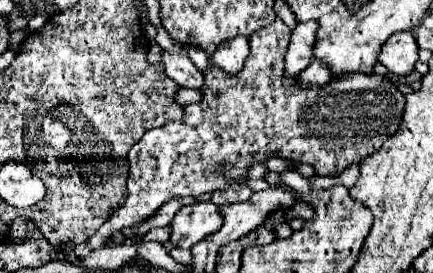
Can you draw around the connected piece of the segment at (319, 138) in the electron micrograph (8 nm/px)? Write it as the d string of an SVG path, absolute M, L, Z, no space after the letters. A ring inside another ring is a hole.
M276 19L268 27L250 35L250 55L238 75L228 75L210 65L210 69L204 71L206 81L200 89L204 99L200 103L186 105L182 121L166 123L164 127L146 131L144 137L128 151L130 175L126 203L112 213L112 217L96 231L96 235L80 243L74 253L78 257L86 257L88 251L106 245L112 233L122 231L124 227L130 227L144 217L150 217L156 209L162 207L162 203L172 197L200 197L208 191L228 189L232 183L246 183L246 169L254 163L266 161L268 157L308 163L316 169L318 175L338 175L350 165L360 163L368 155L376 153L382 143L398 131L406 107L406 97L388 77L348 73L340 79L332 79L324 87L296 87L296 79L284 79L284 51L288 43L290 29L280 19Z

